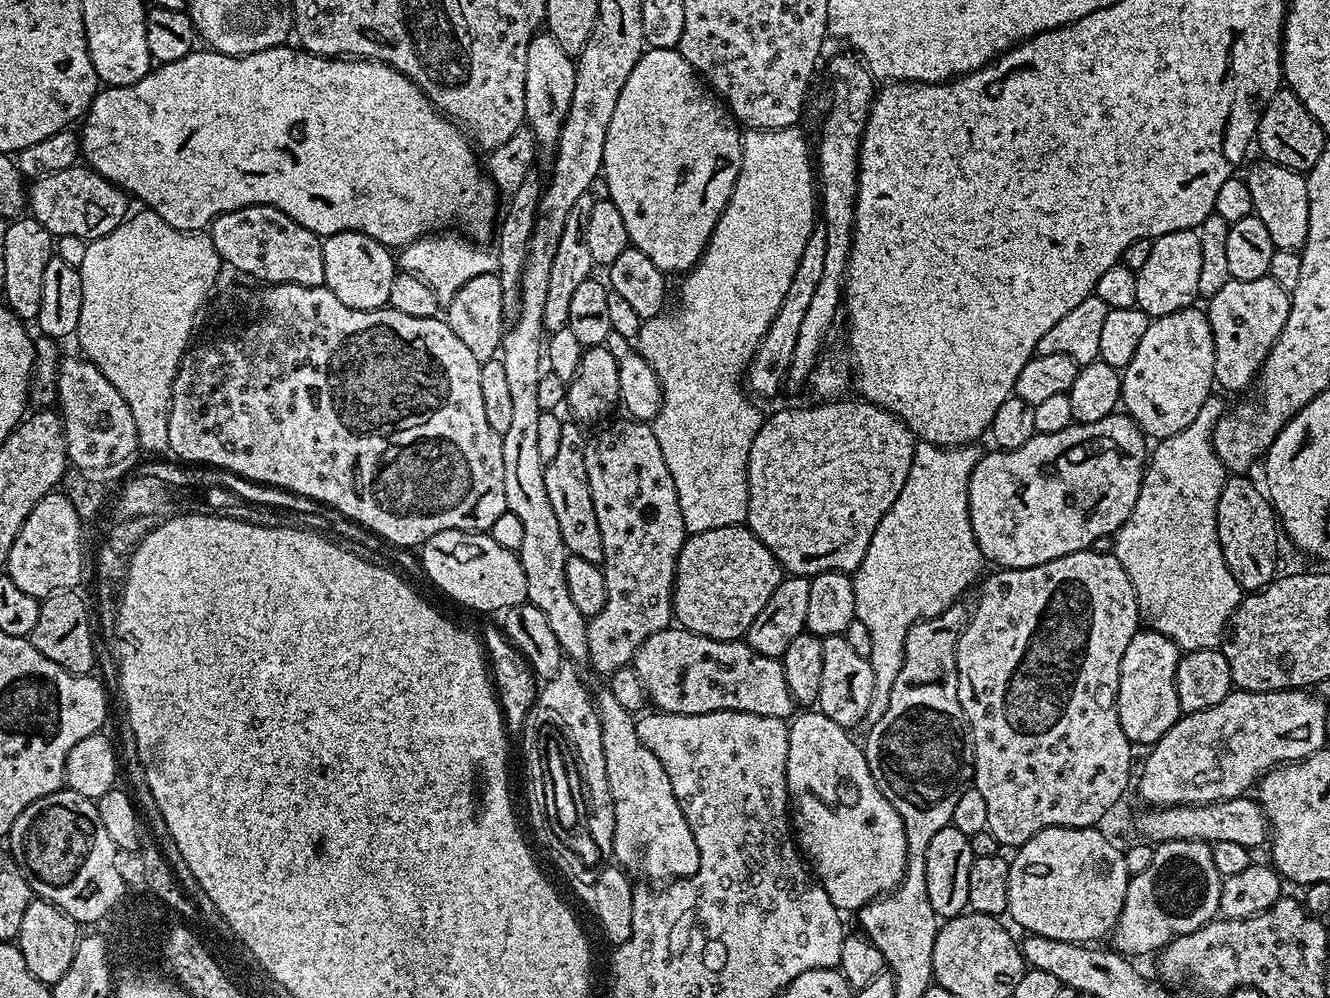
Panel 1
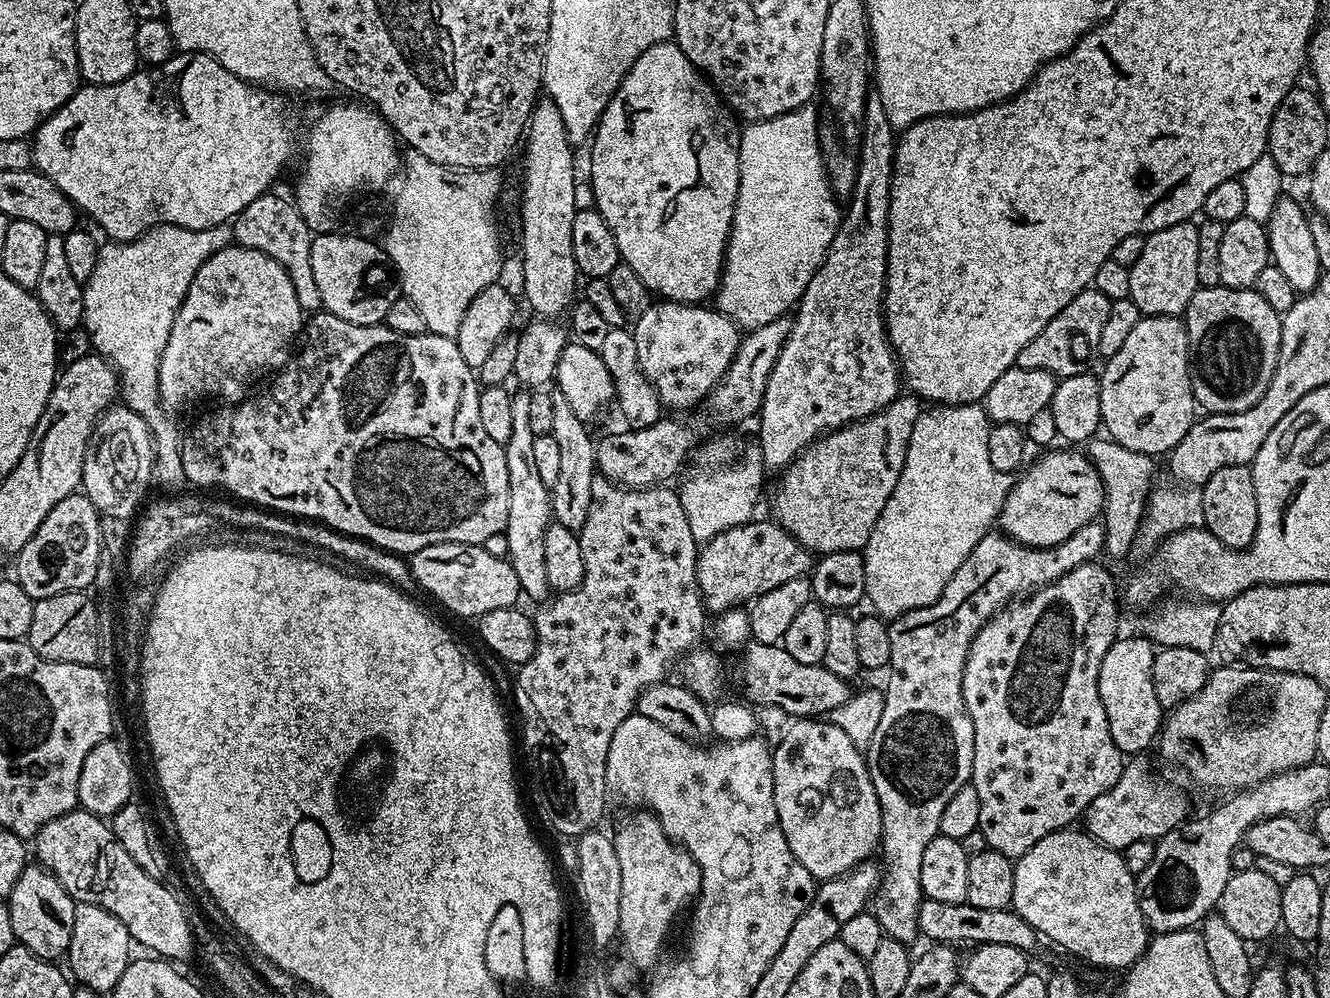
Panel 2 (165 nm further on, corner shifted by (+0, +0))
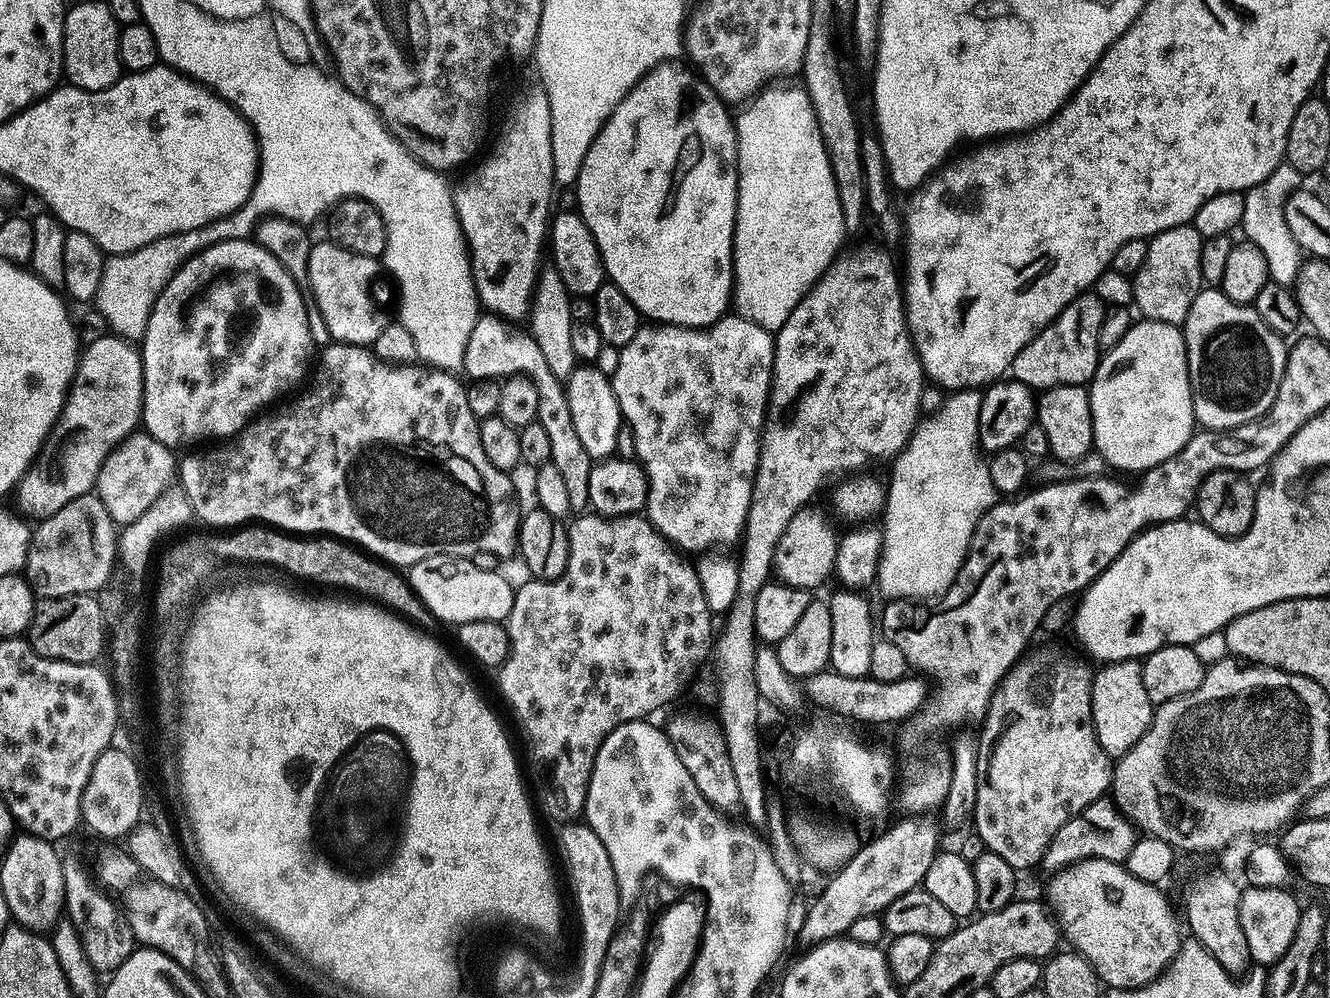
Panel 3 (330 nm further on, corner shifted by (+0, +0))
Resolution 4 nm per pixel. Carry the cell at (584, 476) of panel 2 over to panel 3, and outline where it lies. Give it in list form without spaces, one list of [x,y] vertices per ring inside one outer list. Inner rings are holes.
[[[481,315],[474,330],[470,330],[470,338],[466,338],[463,371],[469,372],[476,380],[497,379],[496,381],[499,381],[509,376],[529,376],[531,378],[538,390],[538,423],[550,437],[550,450],[552,451],[550,462],[558,468],[558,473],[562,474],[570,508],[572,510],[587,509],[594,458],[582,446],[582,438],[578,438],[578,430],[574,430],[574,418],[570,418],[570,406],[565,385],[550,371],[550,366],[546,366],[546,358],[542,358],[542,350],[538,350],[531,335],[520,334],[510,328],[513,327],[507,326],[505,321],[497,316]]]

